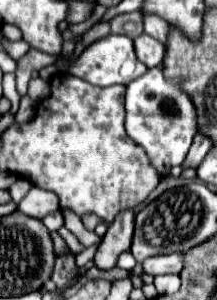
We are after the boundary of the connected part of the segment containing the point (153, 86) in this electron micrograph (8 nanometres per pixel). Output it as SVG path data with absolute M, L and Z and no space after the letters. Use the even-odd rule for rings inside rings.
M159 67L149 69L141 79L127 85L125 111L127 135L147 151L159 175L169 175L171 167L181 165L185 161L185 155L197 133L197 125L193 103L179 87L179 81L167 81Z

